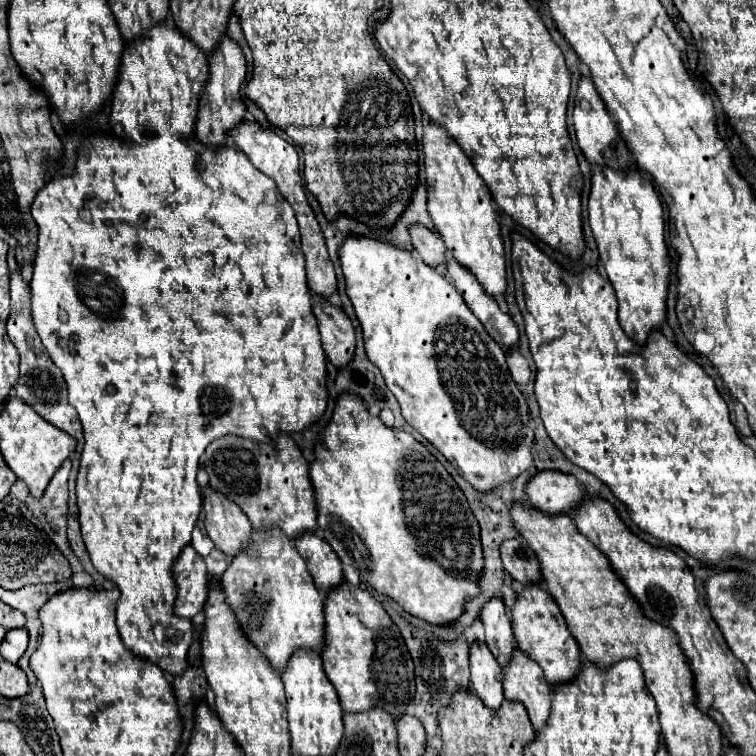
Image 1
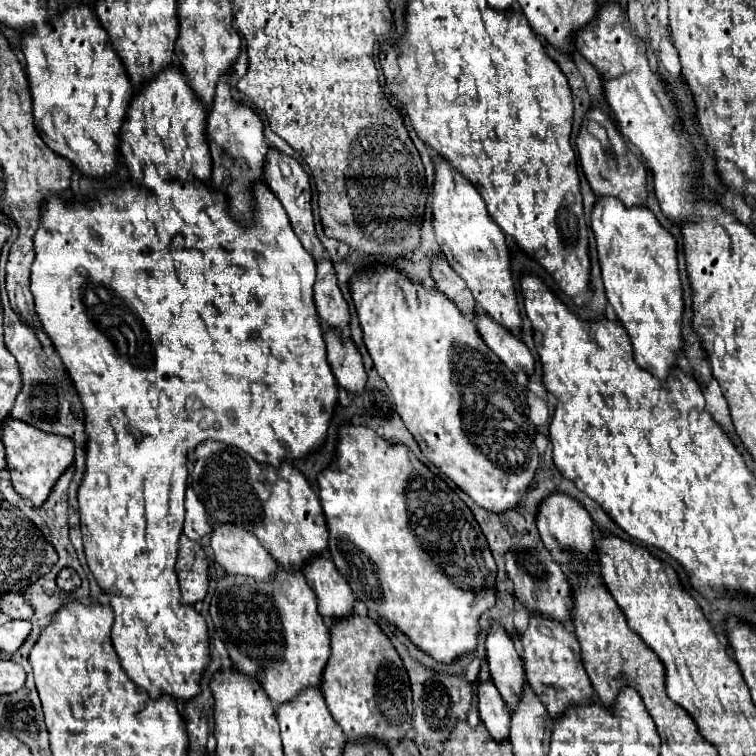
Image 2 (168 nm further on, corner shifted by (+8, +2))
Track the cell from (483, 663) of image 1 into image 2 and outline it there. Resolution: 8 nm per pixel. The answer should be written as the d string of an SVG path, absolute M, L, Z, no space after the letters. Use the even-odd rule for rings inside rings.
M478 678L476 684L478 690L478 712L480 720L486 724L488 732L494 740L506 740L508 738L508 724L510 724L510 710L506 710L504 698L500 698L500 692L496 690L492 678L482 680Z

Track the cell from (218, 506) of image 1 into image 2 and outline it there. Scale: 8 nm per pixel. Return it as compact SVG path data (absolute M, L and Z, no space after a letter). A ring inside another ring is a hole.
M214 522L210 548L214 552L214 560L228 574L268 580L278 568L268 550L248 530L230 522Z

